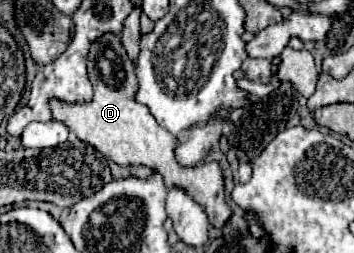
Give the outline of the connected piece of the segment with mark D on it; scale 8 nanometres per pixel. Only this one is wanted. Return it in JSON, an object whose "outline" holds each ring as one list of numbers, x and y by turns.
{"outline":[[113,32,103,34,93,42,89,50,89,80,93,84,93,98,89,102,69,102,65,104,59,98,49,100,51,116,63,122,71,132,77,134,79,140,89,142,95,150,99,150,105,158,127,166,127,164,145,164,151,170,159,170,165,178,167,188,183,188,195,202,203,204,209,222,215,228,221,228,229,216,231,208,225,202,223,192,223,174,217,162,203,162,195,168,183,168,173,154,177,138,169,134,165,128,157,124,147,106,137,104,133,100,133,92,137,92,137,78,133,72,133,62,129,60,121,38]]}

